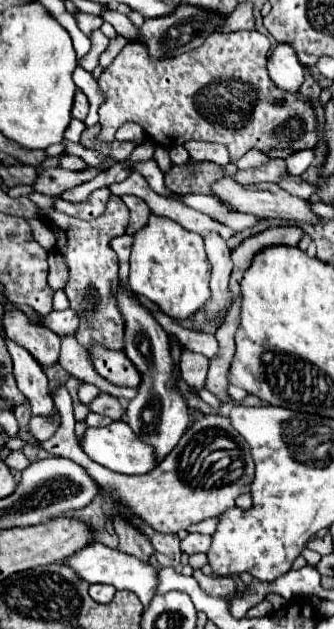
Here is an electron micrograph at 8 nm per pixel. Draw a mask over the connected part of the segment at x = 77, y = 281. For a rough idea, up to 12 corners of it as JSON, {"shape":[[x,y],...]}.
{"shape":[[29,196],[57,234],[69,264],[65,294],[93,340],[123,350],[117,254],[129,210],[111,196],[95,220],[53,210],[55,198]]}

